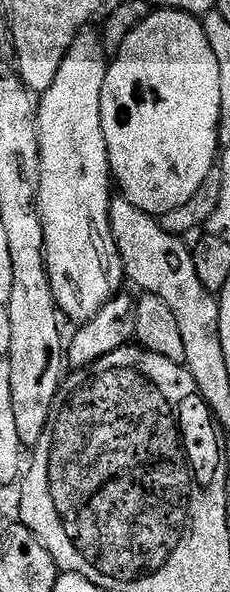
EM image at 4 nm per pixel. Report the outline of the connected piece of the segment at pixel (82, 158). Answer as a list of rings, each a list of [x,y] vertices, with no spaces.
[[[82,39],[75,40],[66,56],[57,62],[38,102],[40,143],[38,214],[42,217],[46,270],[50,276],[52,295],[56,299],[61,316],[71,317],[75,323],[92,320],[123,288],[121,285],[122,281],[124,282],[122,257],[118,254],[118,244],[115,243],[110,230],[112,174],[100,115],[100,99],[107,68],[107,58],[102,58],[98,53],[90,53],[89,47]]]

